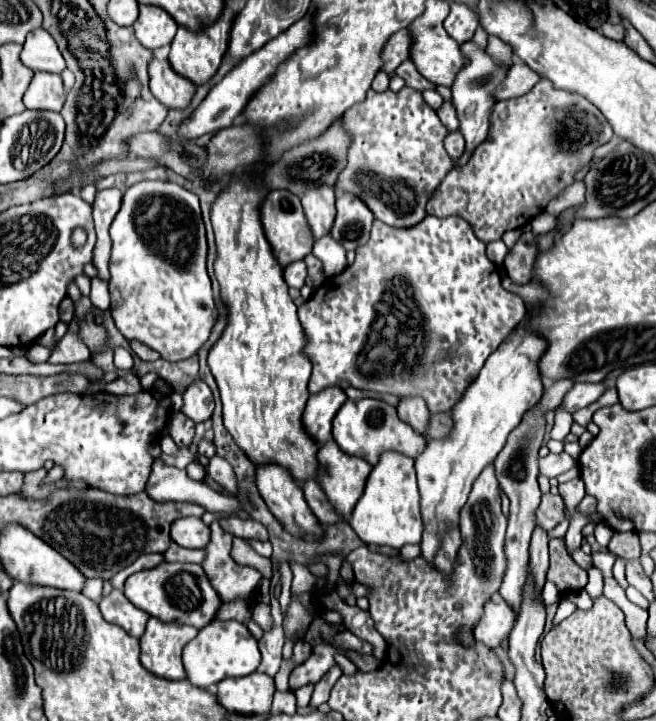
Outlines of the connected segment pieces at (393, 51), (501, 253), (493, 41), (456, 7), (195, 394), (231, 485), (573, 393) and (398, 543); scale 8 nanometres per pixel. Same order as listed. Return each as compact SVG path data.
M400 30L396 34L392 34L382 50L382 70L386 74L394 72L398 68L398 64L402 64L402 60L406 60L410 56L410 34L408 30Z
M498 240L498 242L490 242L490 244L488 244L488 250L486 250L488 258L490 258L496 266L500 266L500 264L502 264L502 260L504 260L506 252L508 252L508 248L506 248L506 244L504 244L502 240Z
M489 35L486 52L503 68L509 69L512 66L512 49L498 37Z
M452 2L450 14L444 20L444 28L458 44L462 44L466 40L472 40L476 28L478 28L478 14L466 4Z
M196 378L184 392L182 412L194 422L204 422L212 416L212 410L214 410L212 392L202 378Z
M214 456L210 458L208 466L206 466L206 474L216 482L220 484L224 490L228 490L230 494L238 494L238 480L236 480L236 474L230 466L230 462L222 456Z
M598 382L598 384L574 384L566 392L566 396L562 398L560 408L564 408L566 412L572 414L572 412L580 410L582 406L588 406L588 404L596 402L604 390L606 390L604 382Z
M384 452L380 456L380 462L374 466L366 480L364 494L352 512L350 526L364 544L390 546L396 550L406 544L418 544L422 538L422 518L412 458L406 458L398 452Z

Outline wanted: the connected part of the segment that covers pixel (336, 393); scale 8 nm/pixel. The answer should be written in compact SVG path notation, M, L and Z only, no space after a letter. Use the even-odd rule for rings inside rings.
M336 386L328 388L326 392L312 394L302 414L302 424L306 434L318 444L328 442L332 438L332 420L346 400L348 400L346 394Z

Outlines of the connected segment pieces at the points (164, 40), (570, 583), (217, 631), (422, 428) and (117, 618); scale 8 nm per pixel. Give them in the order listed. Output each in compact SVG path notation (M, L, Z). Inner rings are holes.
M140 6L140 16L134 22L136 38L146 46L148 50L156 50L162 46L168 46L178 30L178 24L166 10L160 6Z
M564 538L550 540L550 570L548 580L556 582L560 592L580 590L586 586L584 570L568 556Z
M212 620L210 626L204 626L194 640L184 648L184 668L188 674L188 682L198 688L210 688L224 678L230 676L248 676L256 672L260 664L258 640L250 634L246 624L238 620Z
M402 396L396 408L398 408L400 420L414 426L416 432L426 436L426 424L428 424L430 412L428 412L428 406L426 406L424 398L420 398L420 396Z
M112 590L108 596L104 596L100 600L100 612L108 622L122 626L134 638L144 634L146 622L150 618L146 612L136 608L122 590Z

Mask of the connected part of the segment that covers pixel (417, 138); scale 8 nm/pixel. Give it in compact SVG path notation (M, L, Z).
M404 86L400 92L392 92L392 90L374 92L370 88L366 100L362 104L356 104L356 108L350 108L340 122L352 142L348 148L346 166L338 174L338 182L336 182L338 192L348 192L358 196L378 220L390 226L402 228L402 226L418 224L426 216L424 206L428 198L438 188L446 172L454 168L454 160L444 150L444 138L448 134L448 128L440 122L436 110L432 110L424 102L418 90L412 90L408 86Z

